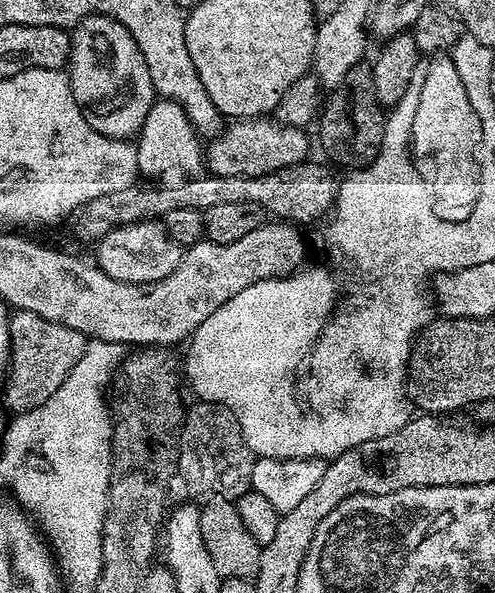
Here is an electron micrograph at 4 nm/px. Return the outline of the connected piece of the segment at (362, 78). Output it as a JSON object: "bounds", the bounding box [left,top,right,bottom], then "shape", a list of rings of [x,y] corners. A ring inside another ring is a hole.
{"bounds":[318,62,385,168],"shape":[[[361,62],[348,70],[342,83],[336,86],[325,99],[318,116],[318,125],[320,124],[318,138],[323,150],[330,159],[346,165],[346,168],[361,168],[369,165],[371,160],[375,159],[379,154],[385,119],[385,111],[375,96],[371,67],[367,63]]]}

